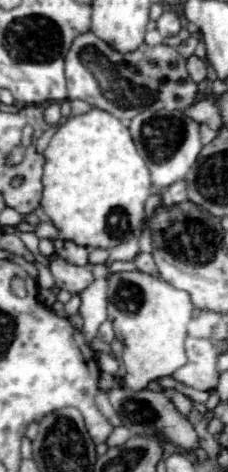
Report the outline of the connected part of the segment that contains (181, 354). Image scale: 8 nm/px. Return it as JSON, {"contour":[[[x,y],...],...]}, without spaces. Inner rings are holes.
{"contour":[[[140,271],[112,275],[108,283],[108,319],[124,343],[122,365],[126,369],[124,383],[128,389],[142,391],[150,381],[172,377],[174,371],[186,363],[184,339],[192,309],[190,295],[174,289],[162,279],[154,279]]]}

